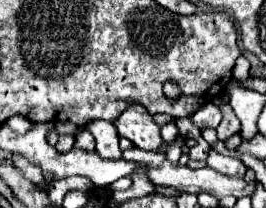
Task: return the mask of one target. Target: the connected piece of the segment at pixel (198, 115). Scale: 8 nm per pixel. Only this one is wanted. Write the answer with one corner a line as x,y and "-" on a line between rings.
205,104
205,106
201,106
201,108
199,108
193,116
189,116
189,118
191,118
193,124
197,124
199,128
205,128
205,126
217,128
219,122
221,122
221,118
223,118
223,114
221,114
221,110
219,110
217,106

